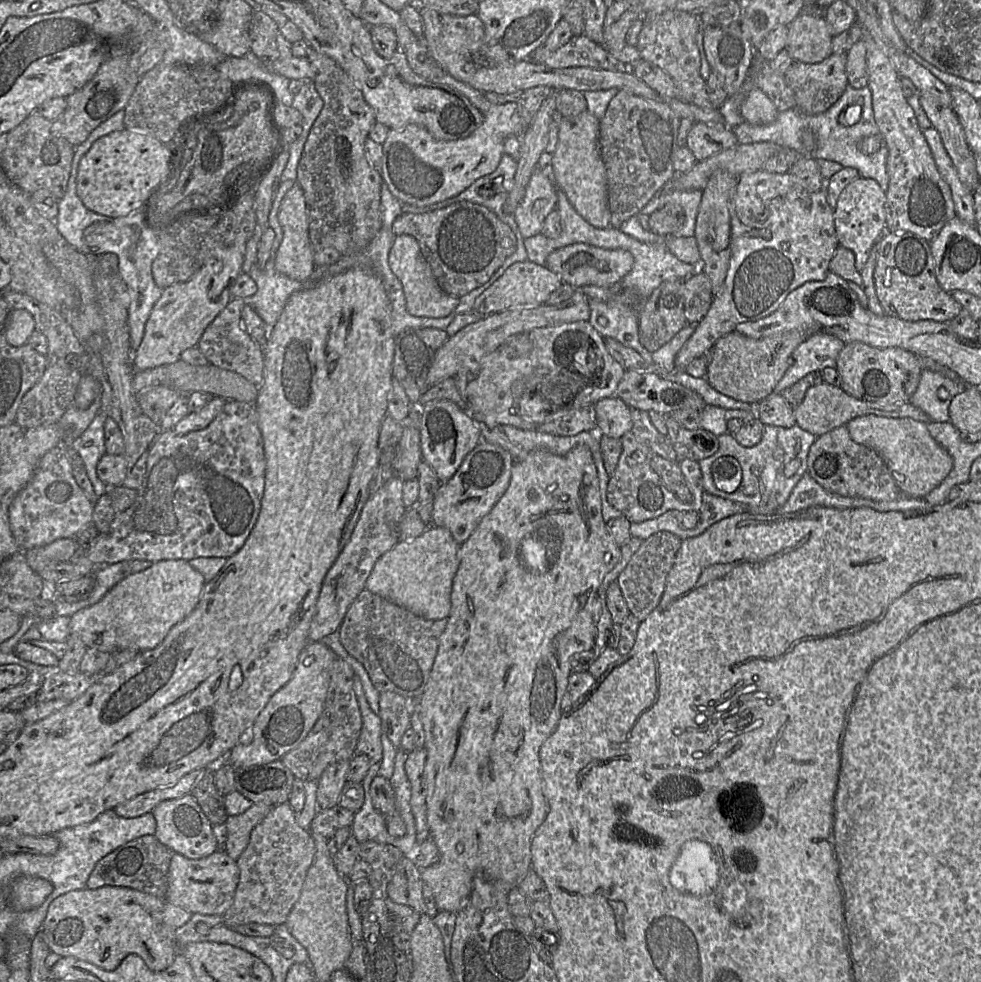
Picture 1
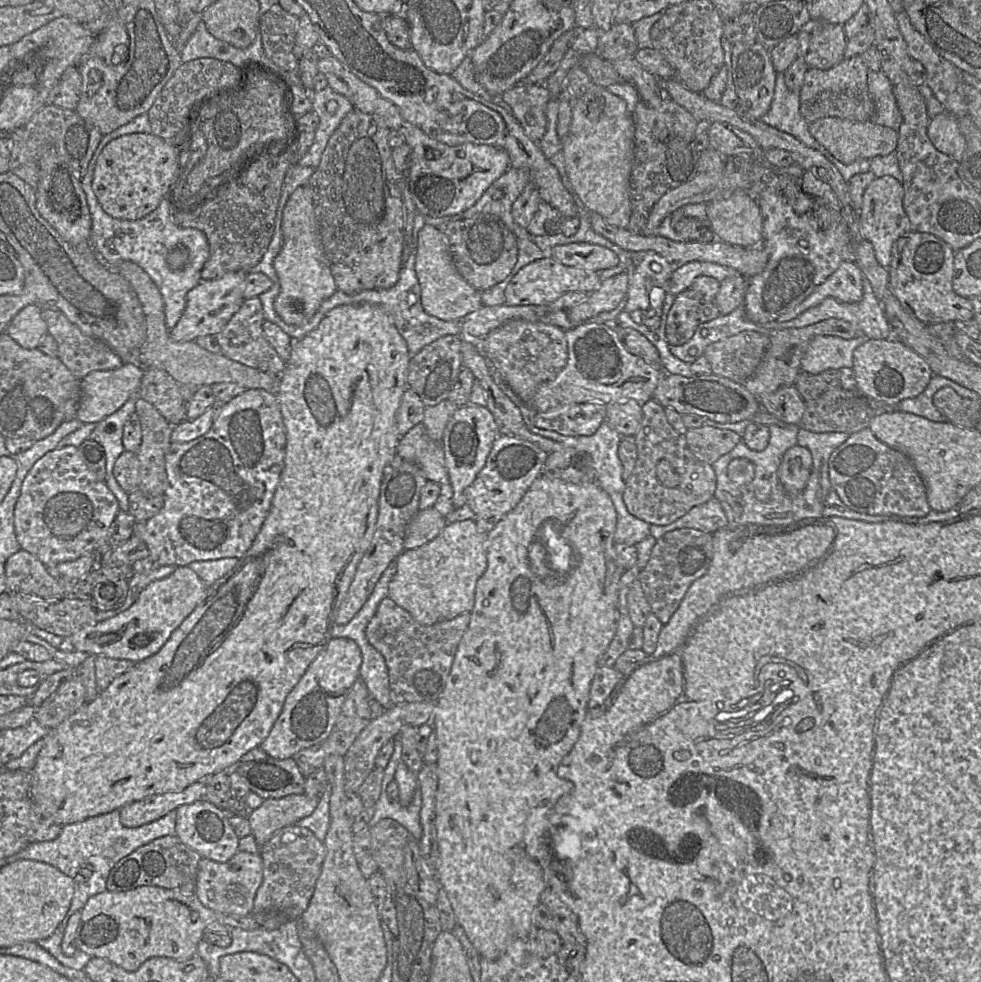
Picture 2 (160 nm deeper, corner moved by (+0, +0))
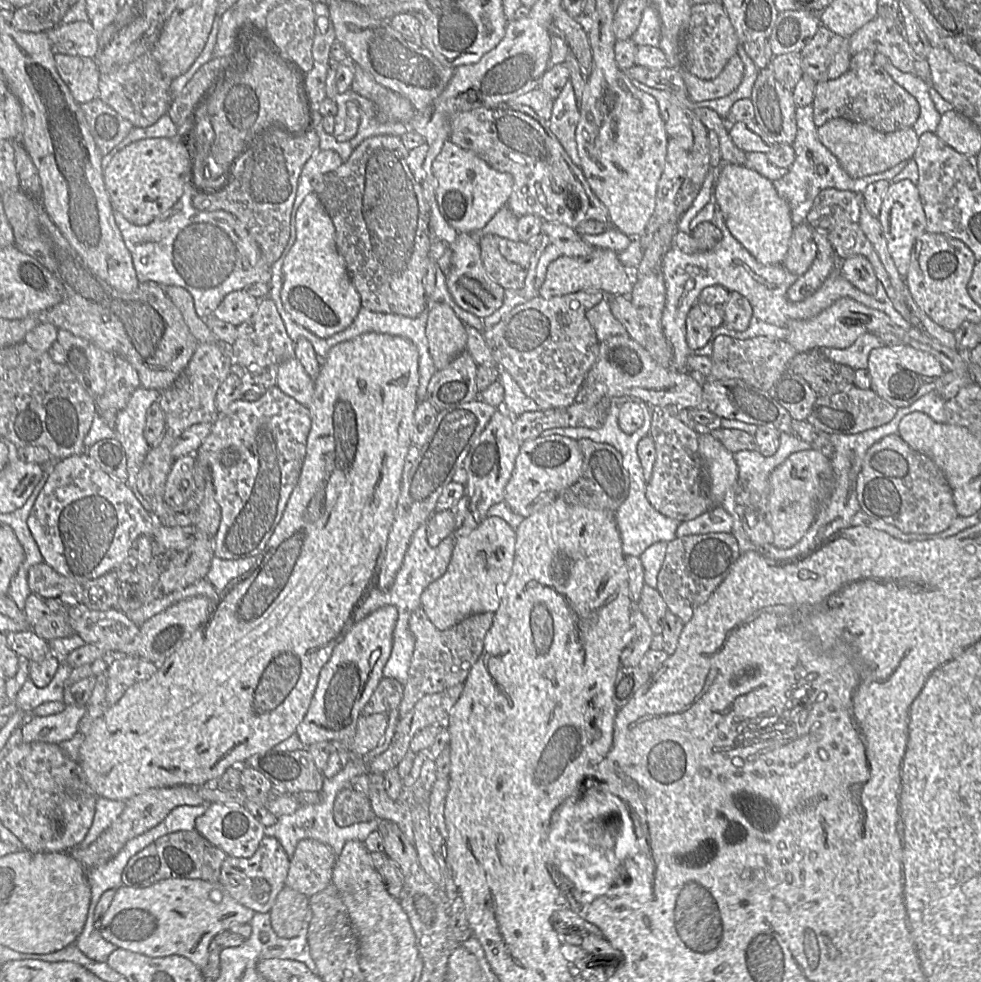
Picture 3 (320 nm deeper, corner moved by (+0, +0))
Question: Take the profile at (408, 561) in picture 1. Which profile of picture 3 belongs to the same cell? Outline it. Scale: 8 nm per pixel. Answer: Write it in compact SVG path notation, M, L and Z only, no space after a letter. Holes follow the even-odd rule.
M487 517L468 533L455 533L455 544L447 571L421 594L421 606L438 630L447 630L468 616L495 613L501 603L515 558L516 528L499 517Z

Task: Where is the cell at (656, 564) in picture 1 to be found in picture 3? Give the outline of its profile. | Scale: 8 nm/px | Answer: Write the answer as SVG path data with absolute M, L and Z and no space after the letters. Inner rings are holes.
M731 533L687 535L668 542L656 585L668 611L687 623L694 610L704 604L724 581L742 552Z

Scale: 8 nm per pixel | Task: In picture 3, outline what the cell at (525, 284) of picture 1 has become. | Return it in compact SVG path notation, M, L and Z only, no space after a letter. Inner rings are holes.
M595 248L587 256L568 257L562 255L551 262L547 267L545 279L538 290L538 295L544 298L551 298L578 291L600 290L608 296L629 296L634 283L635 279L632 270L622 265L617 252L605 248Z

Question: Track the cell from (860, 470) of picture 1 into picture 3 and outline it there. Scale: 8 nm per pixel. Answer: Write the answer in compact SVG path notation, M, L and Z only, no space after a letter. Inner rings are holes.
M898 434L885 436L868 449L856 477L856 494L862 512L904 533L942 532L959 516L952 489L943 472L929 457L912 449Z

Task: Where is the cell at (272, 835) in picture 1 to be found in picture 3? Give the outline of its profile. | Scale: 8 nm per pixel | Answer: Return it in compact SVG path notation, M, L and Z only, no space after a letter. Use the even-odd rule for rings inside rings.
M302 839L290 857L286 887L310 897L331 883L336 856L332 849L317 840Z

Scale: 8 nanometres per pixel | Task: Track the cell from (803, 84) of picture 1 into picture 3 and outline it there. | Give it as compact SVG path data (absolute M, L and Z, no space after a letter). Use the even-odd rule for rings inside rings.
M876 64L857 70L849 68L836 79L817 82L811 105L817 127L841 117L885 133L912 128L920 114L916 98L896 83L883 66Z

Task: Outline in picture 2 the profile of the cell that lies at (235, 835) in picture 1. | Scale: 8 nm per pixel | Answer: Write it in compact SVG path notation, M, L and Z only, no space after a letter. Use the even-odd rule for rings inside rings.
M304 793L276 799L265 799L259 807L247 815L251 835L253 835L257 844L261 846L276 831L309 816L318 803L319 796L309 797Z

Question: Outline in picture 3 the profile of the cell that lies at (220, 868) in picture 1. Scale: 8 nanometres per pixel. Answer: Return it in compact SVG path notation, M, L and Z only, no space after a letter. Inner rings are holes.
M265 836L257 851L249 858L228 856L221 866L220 882L229 894L240 904L257 913L269 912L278 894L286 886L290 857L274 837Z

